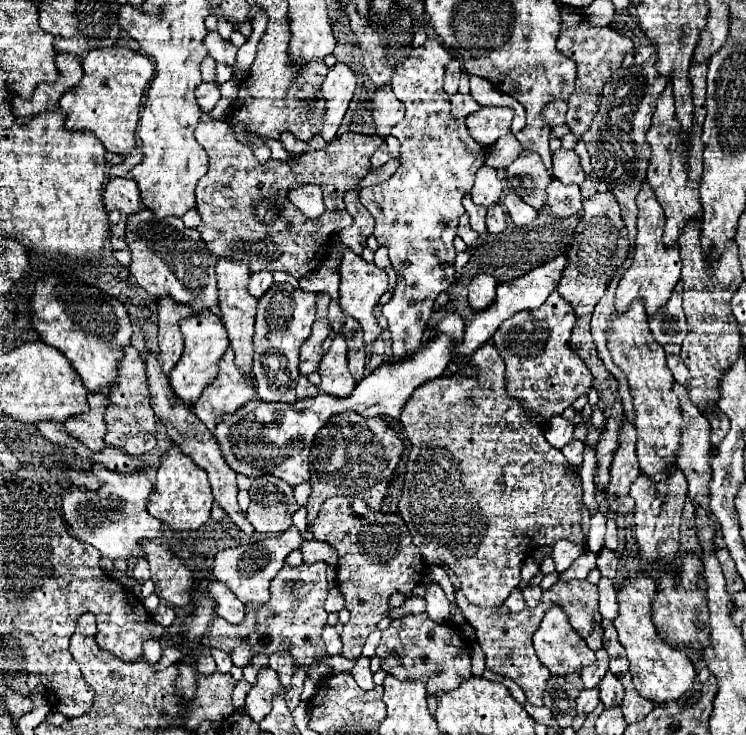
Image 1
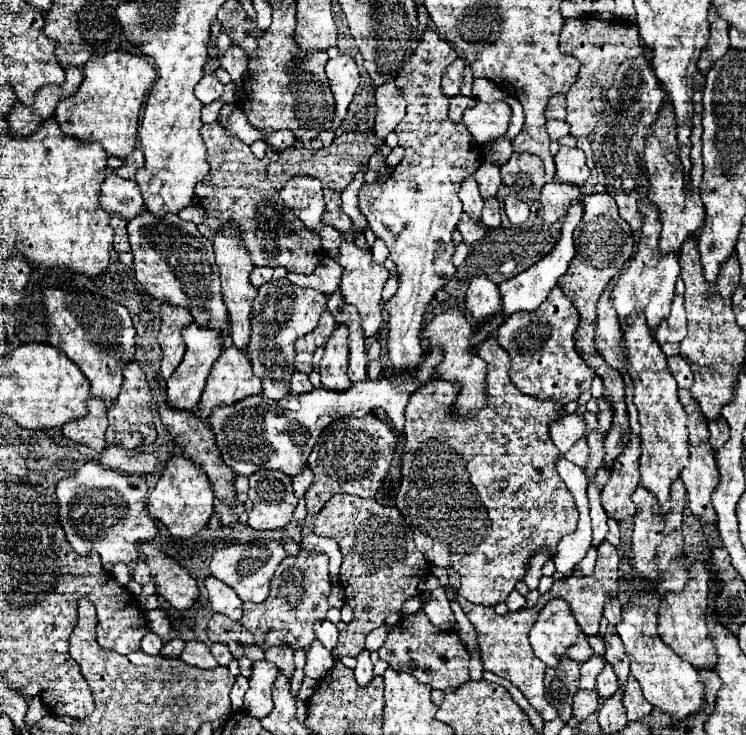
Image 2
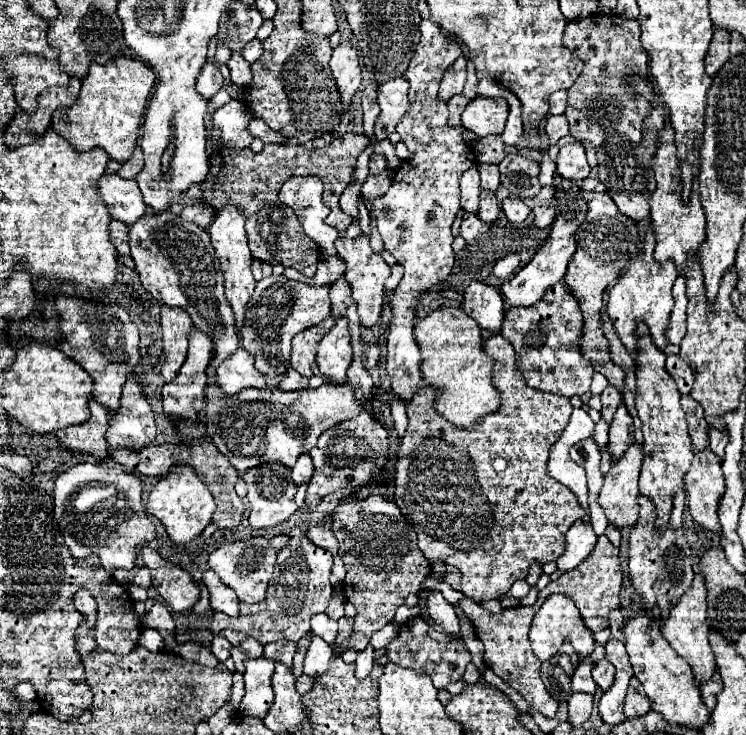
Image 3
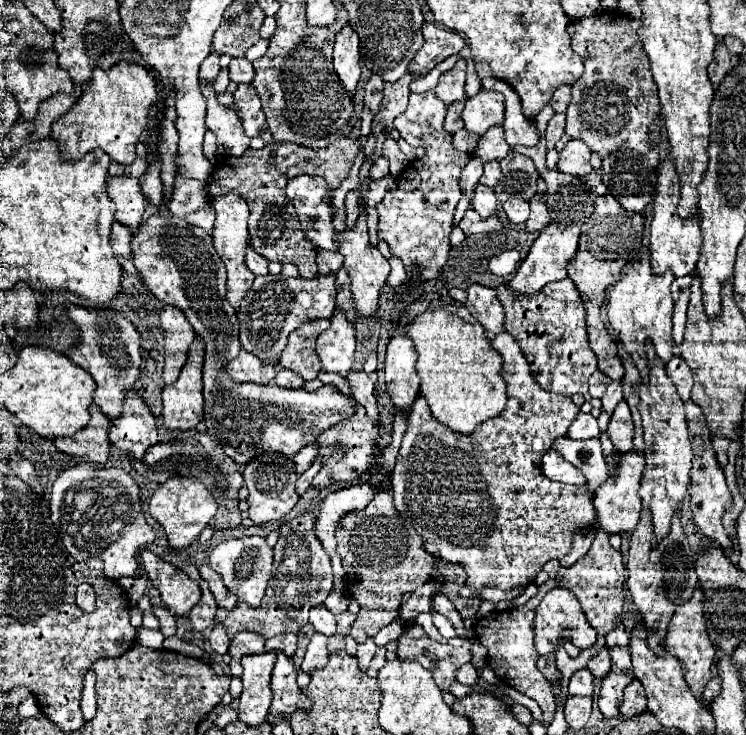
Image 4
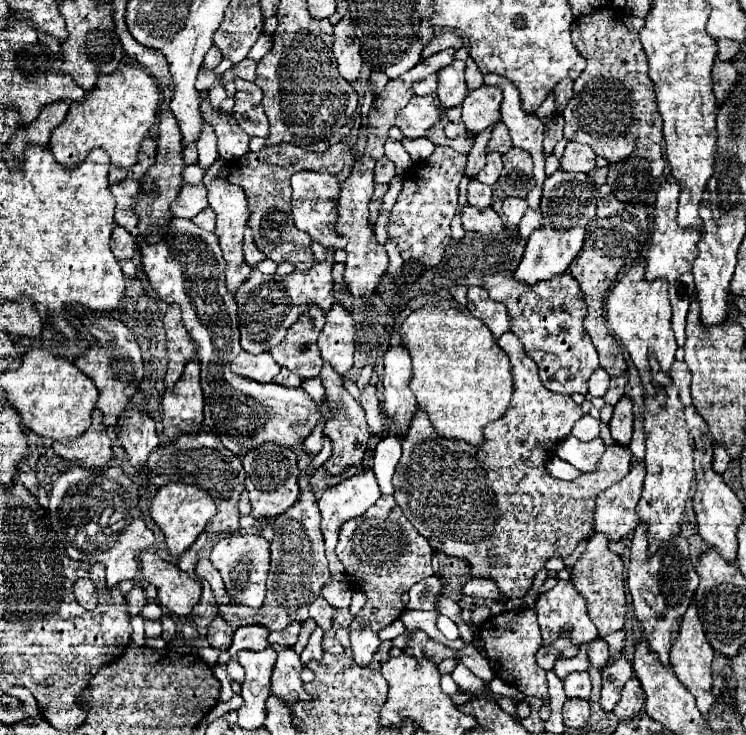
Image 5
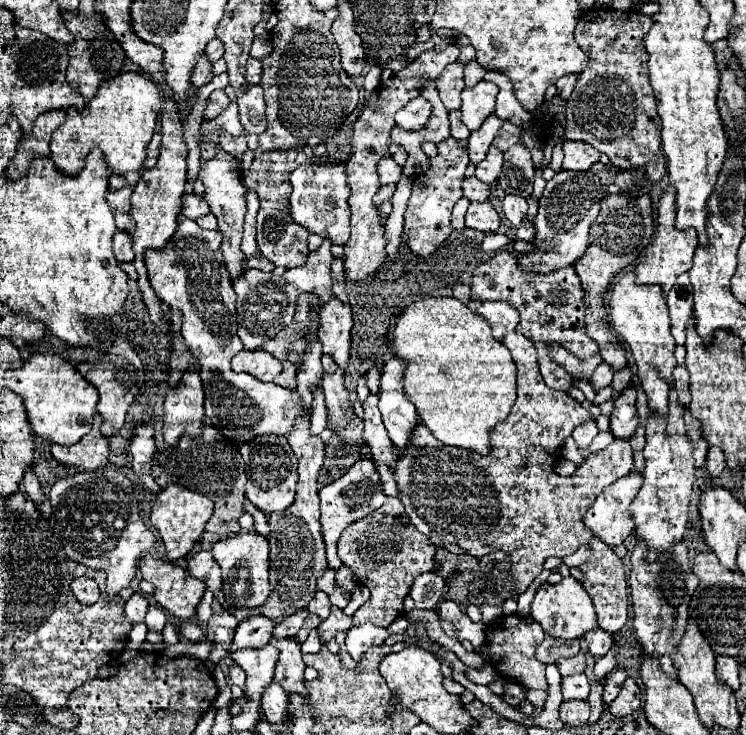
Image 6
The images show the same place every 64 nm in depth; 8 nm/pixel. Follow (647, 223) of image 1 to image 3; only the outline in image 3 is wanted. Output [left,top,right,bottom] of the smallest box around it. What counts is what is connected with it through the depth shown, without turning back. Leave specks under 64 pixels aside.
[608,224,678,356]

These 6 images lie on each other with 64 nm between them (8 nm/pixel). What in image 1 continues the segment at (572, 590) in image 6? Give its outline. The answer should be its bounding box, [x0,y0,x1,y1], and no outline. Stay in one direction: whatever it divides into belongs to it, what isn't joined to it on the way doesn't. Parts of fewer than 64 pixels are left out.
[534,608,596,676]

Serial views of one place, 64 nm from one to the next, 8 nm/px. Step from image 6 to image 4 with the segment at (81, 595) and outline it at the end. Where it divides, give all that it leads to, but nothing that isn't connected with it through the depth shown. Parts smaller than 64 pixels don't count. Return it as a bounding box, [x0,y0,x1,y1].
[76,584,96,612]

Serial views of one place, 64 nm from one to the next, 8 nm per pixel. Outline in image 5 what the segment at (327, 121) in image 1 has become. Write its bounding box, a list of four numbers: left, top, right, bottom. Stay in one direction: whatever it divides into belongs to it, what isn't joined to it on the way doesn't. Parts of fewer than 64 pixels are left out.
[332,16,362,82]

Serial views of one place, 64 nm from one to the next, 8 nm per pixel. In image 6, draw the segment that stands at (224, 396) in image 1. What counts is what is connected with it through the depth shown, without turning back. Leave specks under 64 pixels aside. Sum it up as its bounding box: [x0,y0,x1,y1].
[232,350,282,382]

